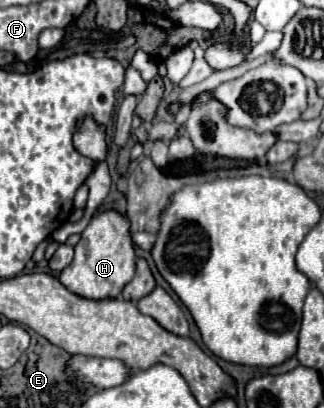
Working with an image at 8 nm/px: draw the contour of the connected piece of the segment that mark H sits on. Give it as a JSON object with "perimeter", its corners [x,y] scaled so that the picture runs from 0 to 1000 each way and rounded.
{"perimeter":[[[336,515],[281,534],[269,559],[250,569],[250,588],[231,603],[225,642],[188,662],[182,691],[238,725],[275,735],[361,730],[386,696],[404,691],[417,672],[417,613],[398,574],[398,544],[386,529]]]}

